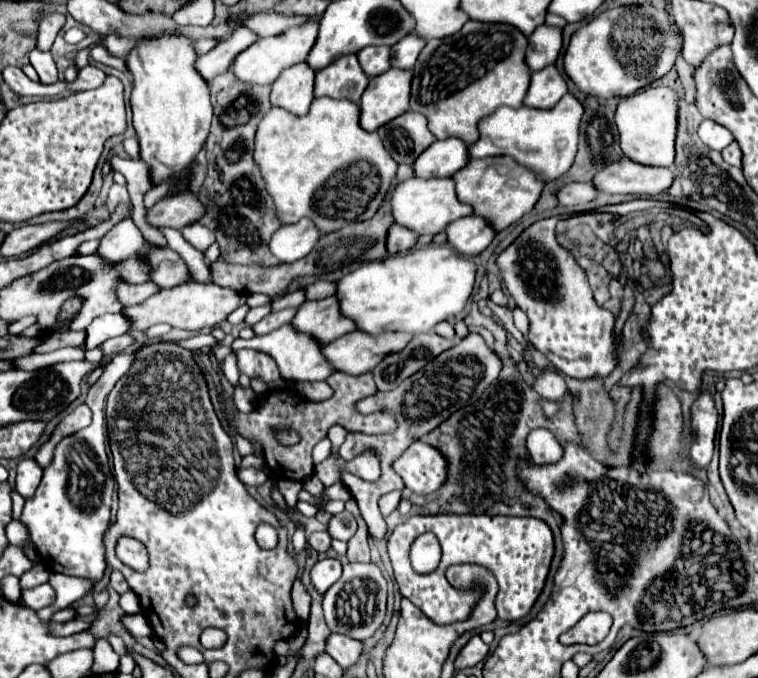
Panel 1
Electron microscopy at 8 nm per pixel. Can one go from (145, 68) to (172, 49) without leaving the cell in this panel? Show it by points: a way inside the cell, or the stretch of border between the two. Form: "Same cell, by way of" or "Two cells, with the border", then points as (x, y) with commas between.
Same cell, by way of (160, 63)

